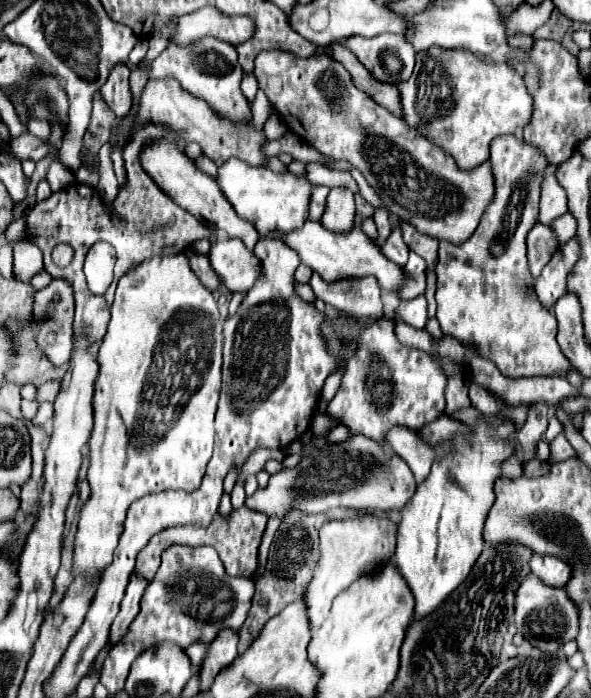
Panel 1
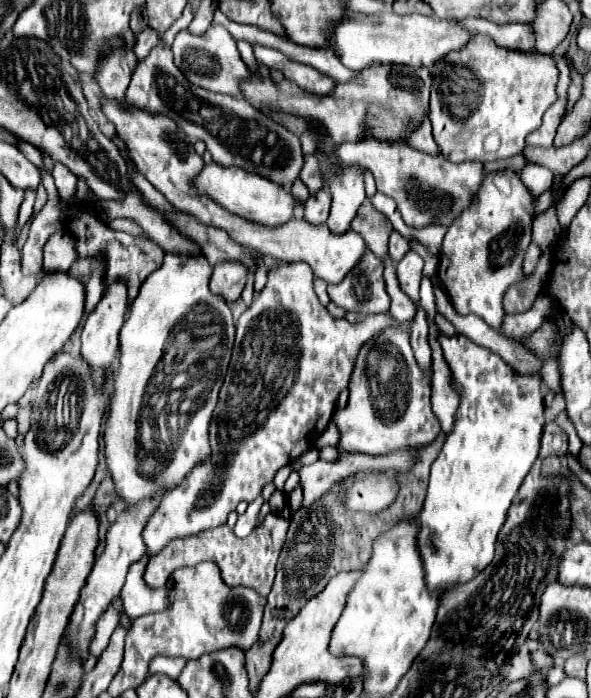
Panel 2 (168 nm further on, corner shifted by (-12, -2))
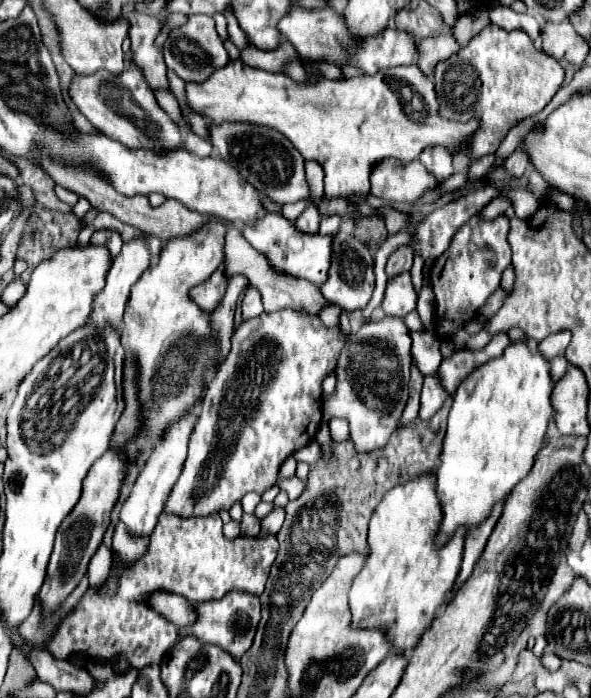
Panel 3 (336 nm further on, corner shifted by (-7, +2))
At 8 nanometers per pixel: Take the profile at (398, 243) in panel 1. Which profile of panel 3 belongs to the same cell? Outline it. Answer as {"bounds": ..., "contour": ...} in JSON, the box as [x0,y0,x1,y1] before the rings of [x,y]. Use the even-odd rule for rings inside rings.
{"bounds":[381,271,417,317],"contour":[[[403,271],[387,281],[385,299],[381,309],[393,317],[405,317],[417,307],[417,293],[411,283],[411,273]]]}

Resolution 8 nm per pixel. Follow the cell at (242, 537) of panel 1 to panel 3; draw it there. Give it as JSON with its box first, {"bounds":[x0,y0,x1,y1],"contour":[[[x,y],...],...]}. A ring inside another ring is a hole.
{"bounds":[47,515,277,667],"contour":[[[161,515],[151,533],[147,553],[127,569],[113,565],[107,585],[99,591],[89,589],[85,593],[77,609],[63,619],[47,649],[57,659],[85,655],[87,659],[111,661],[115,655],[127,653],[131,667],[159,665],[167,649],[173,647],[177,635],[173,623],[167,623],[147,607],[147,595],[155,589],[173,591],[191,601],[221,599],[233,589],[261,595],[277,547],[277,537],[273,533],[265,537],[227,539],[219,515],[211,515],[211,519],[167,519],[167,515]]]}

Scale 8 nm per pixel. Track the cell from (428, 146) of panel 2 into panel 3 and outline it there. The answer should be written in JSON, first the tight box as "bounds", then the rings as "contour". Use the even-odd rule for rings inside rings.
{"bounds":[419,147,453,183],"contour":[[[427,147],[423,149],[419,161],[427,167],[427,171],[431,171],[441,183],[453,173],[453,165],[451,165],[451,155],[447,149],[443,147]]]}

